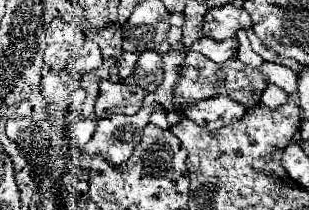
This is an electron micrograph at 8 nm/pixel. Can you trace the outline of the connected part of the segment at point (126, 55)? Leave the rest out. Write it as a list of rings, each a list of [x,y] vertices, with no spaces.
[[[123,52],[121,54],[121,58],[119,58],[119,62],[117,62],[117,70],[119,70],[119,78],[121,80],[127,80],[131,74],[133,74],[133,68],[135,68],[135,64],[137,64],[137,54],[133,54],[133,52]]]

